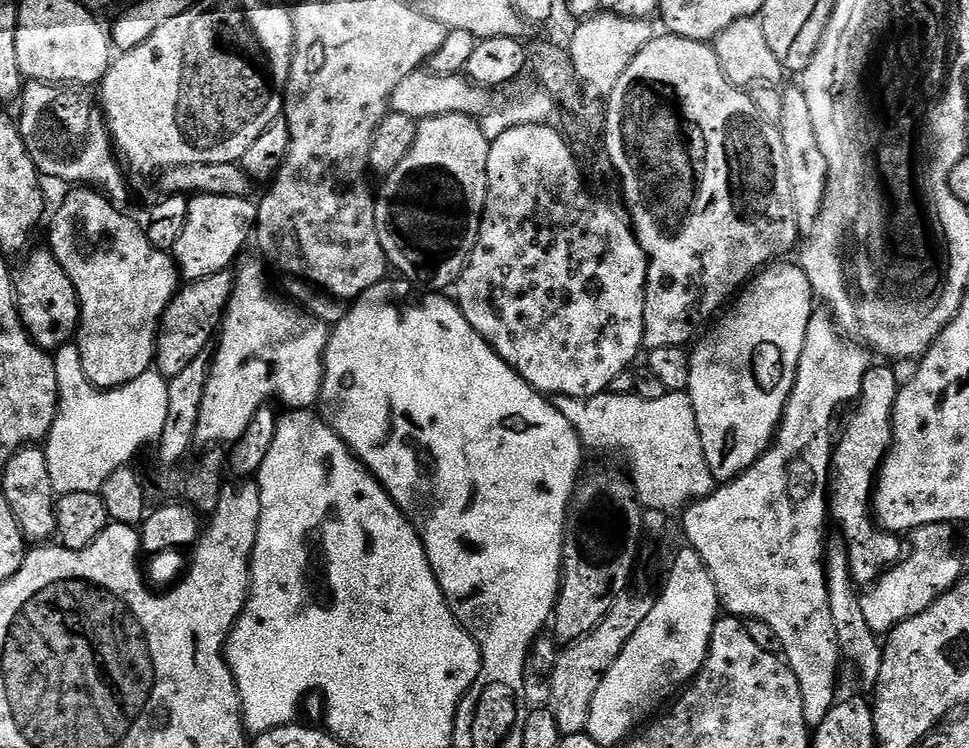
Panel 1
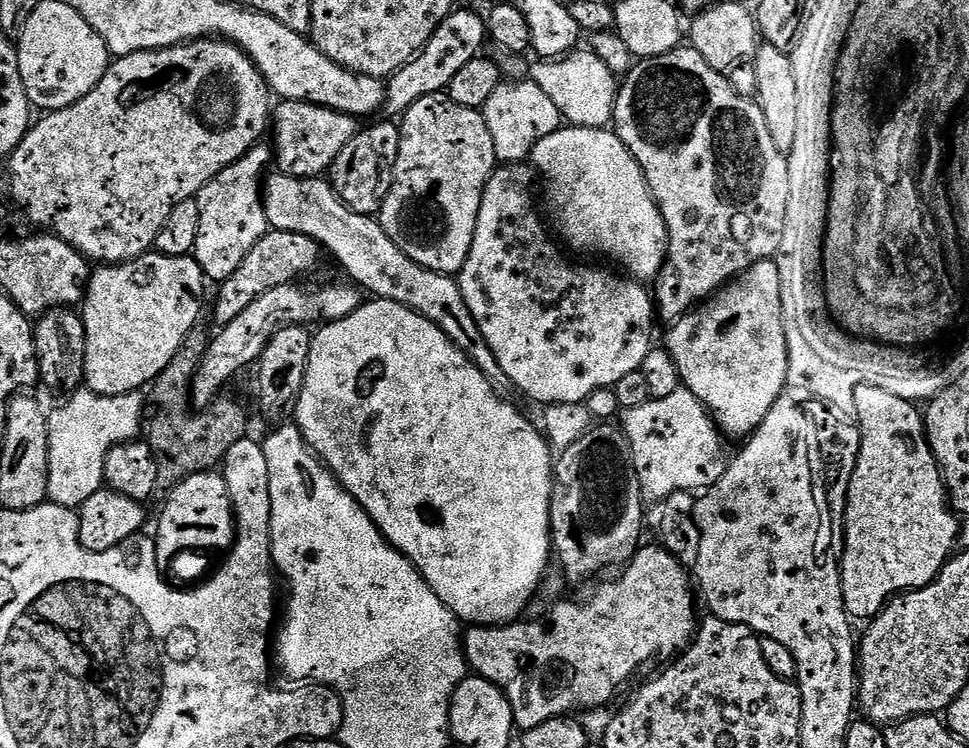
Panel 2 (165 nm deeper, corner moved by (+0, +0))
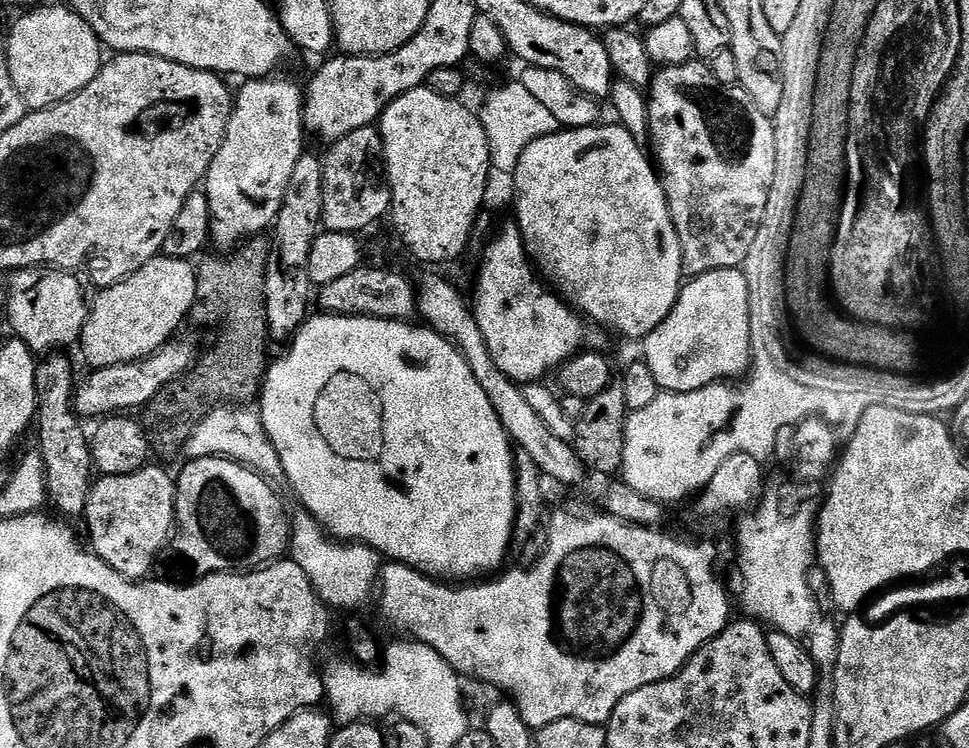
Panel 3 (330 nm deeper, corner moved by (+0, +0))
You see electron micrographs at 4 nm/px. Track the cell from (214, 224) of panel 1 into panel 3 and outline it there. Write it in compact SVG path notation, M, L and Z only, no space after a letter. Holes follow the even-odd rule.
M273 74L263 78L252 78L244 84L234 96L232 105L232 117L228 123L228 132L224 136L222 146L218 150L218 154L214 154L214 162L210 162L208 167L208 175L202 184L202 191L208 197L208 205L210 206L210 214L212 215L212 231L210 233L211 243L217 244L217 249L232 250L244 243L245 240L250 240L264 234L264 231L271 229L276 223L276 216L282 210L284 199L286 198L286 190L290 186L290 174L294 174L294 166L298 166L298 158L305 155L304 136L306 137L306 129L304 126L304 93L305 89L300 88L296 84L291 84L286 77L280 76L284 74Z

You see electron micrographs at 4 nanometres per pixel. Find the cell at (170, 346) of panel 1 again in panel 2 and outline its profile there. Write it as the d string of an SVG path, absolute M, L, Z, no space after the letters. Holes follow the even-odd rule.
M275 230L265 232L264 237L250 250L250 254L242 258L242 266L238 266L238 270L234 270L234 274L230 274L230 278L219 285L220 297L216 300L217 325L223 326L238 318L238 314L242 314L242 310L246 310L246 306L250 306L250 302L254 302L254 298L266 290L299 281L299 276L319 262L320 255L320 243L306 234Z

